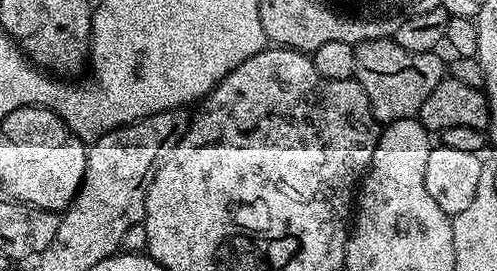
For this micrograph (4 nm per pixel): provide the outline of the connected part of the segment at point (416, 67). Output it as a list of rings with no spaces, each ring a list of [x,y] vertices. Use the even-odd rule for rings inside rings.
[[[392,38],[364,40],[355,45],[355,50],[354,78],[362,86],[374,118],[384,126],[413,119],[422,102],[430,98],[434,86],[446,76],[445,61],[440,61],[436,52],[411,52],[398,46]]]

